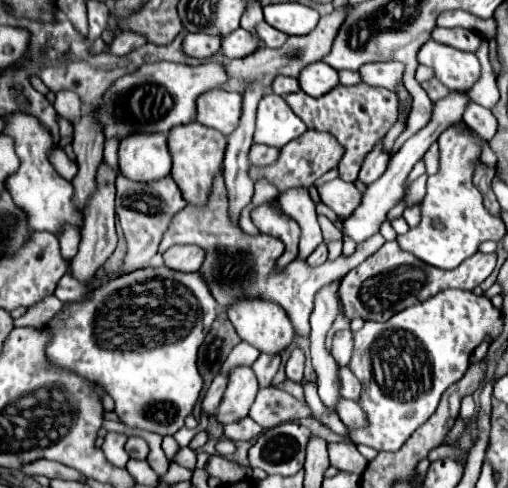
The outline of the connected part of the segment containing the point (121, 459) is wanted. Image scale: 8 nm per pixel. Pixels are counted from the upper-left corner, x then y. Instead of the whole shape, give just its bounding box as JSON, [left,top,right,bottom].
[102,433,130,468]

